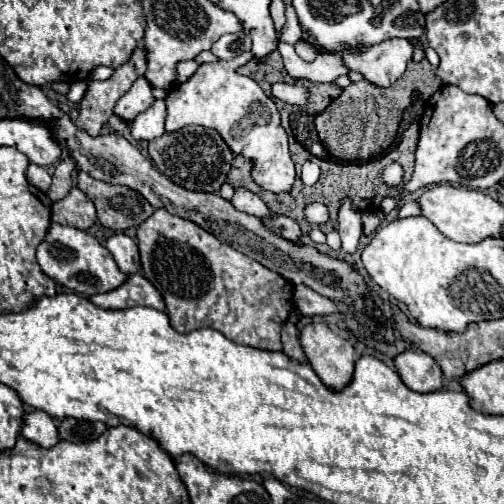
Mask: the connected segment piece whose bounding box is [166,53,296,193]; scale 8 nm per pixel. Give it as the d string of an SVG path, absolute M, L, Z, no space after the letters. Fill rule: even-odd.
M242 53L230 61L200 65L200 69L186 83L174 87L166 97L166 131L178 131L186 125L216 129L236 155L244 155L254 163L252 177L262 189L282 193L292 187L296 177L294 163L288 153L288 137L280 125L280 113L274 101L256 81L236 73L236 69L246 65L250 59L250 53Z

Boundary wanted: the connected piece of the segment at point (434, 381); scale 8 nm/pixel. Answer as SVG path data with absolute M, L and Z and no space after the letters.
M406 349L394 361L404 385L416 393L432 393L442 387L442 371L438 363L420 349Z

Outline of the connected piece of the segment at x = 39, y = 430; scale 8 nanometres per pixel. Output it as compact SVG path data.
M44 411L26 413L24 419L22 419L20 435L26 437L28 441L34 441L34 443L46 447L46 449L58 443L56 423L54 423L54 419L52 419L48 413L44 413Z

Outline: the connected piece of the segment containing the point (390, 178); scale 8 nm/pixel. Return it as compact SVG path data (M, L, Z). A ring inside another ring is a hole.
M388 165L388 167L384 167L384 171L382 171L382 175L380 175L380 181L386 185L386 187L398 187L398 185L402 185L402 179L404 179L404 169L402 167L398 167L398 165Z

